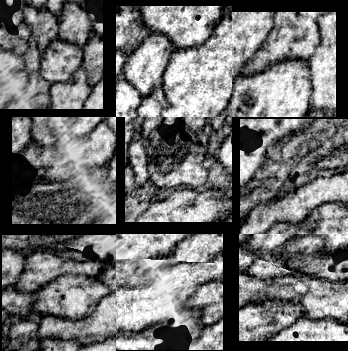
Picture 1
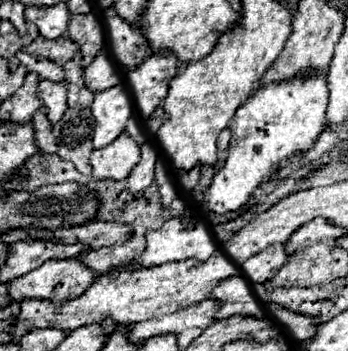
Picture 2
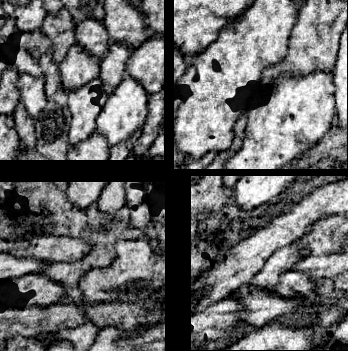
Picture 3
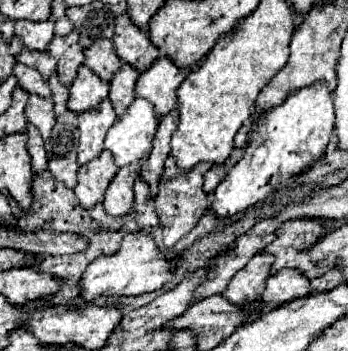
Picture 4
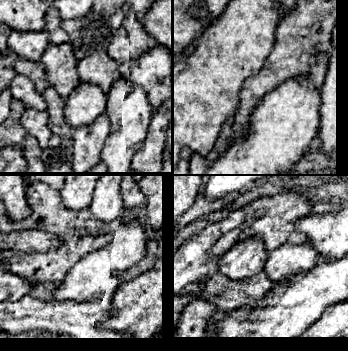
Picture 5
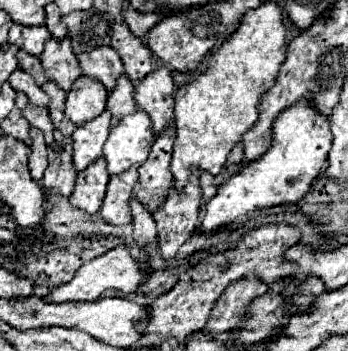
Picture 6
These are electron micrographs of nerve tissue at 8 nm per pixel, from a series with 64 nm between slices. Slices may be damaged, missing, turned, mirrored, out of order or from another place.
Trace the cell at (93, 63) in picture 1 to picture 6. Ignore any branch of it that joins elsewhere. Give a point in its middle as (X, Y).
(121, 101)

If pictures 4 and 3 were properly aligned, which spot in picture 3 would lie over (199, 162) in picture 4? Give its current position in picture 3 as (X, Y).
(198, 155)

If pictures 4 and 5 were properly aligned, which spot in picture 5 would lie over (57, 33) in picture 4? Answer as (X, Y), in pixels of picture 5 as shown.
(54, 42)

